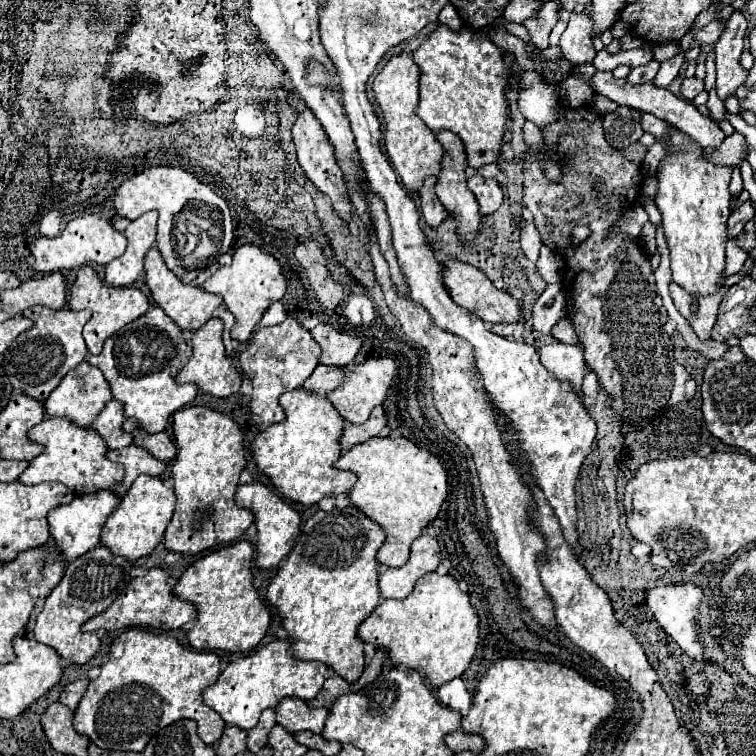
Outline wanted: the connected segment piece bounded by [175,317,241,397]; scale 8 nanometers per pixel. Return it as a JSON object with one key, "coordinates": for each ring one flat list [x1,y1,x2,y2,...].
{"coordinates":[[217,317,209,319,201,329,197,329,193,333,193,337,191,337,193,353,191,353,189,363,175,377,177,383,195,383,203,393,209,393,213,397,229,397,229,395,239,391,241,373,233,367,233,361,225,357,225,347,223,347,223,341,221,341,221,333,223,333,223,323]]}

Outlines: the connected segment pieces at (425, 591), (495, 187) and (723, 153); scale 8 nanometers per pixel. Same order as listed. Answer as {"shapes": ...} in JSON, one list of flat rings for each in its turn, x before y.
{"shapes":[[[427,573,417,579,413,593,407,599,383,599,359,625,357,637,363,643,385,649,393,663,421,671,429,685,437,689,439,685,461,677,469,667,479,639,479,619,469,603,469,595,457,587,457,581,451,575,439,577,437,573]],[[473,175,467,179,467,187,473,191,479,209,483,215,495,213,503,201,503,191,497,183,497,179,485,179,481,175]],[[733,133,725,137,725,141,717,149,709,149,711,159,719,165,731,165,731,167,740,166,741,161,746,159,747,143,741,133]]]}

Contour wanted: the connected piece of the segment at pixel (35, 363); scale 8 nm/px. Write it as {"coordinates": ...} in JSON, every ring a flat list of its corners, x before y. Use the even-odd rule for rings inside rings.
{"coordinates":[[29,307,23,311,23,317,33,321,33,327,25,333,21,333,15,343,3,353,1,363,3,371,9,377,11,385,15,391,25,393,27,397,45,401,49,393,61,383,61,379,75,369,81,361,87,357,87,347,83,341,83,325,89,321,91,311,69,311,69,309,59,309,53,311,49,307]]}

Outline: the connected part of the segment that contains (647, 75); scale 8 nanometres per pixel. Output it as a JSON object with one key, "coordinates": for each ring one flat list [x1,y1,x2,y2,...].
{"coordinates":[[653,59,649,61,647,65,641,65,641,67,633,67,631,73,625,77,629,83,633,85,641,85,641,83,647,83,647,81,653,81,653,77,657,75,659,71,659,63]]}

